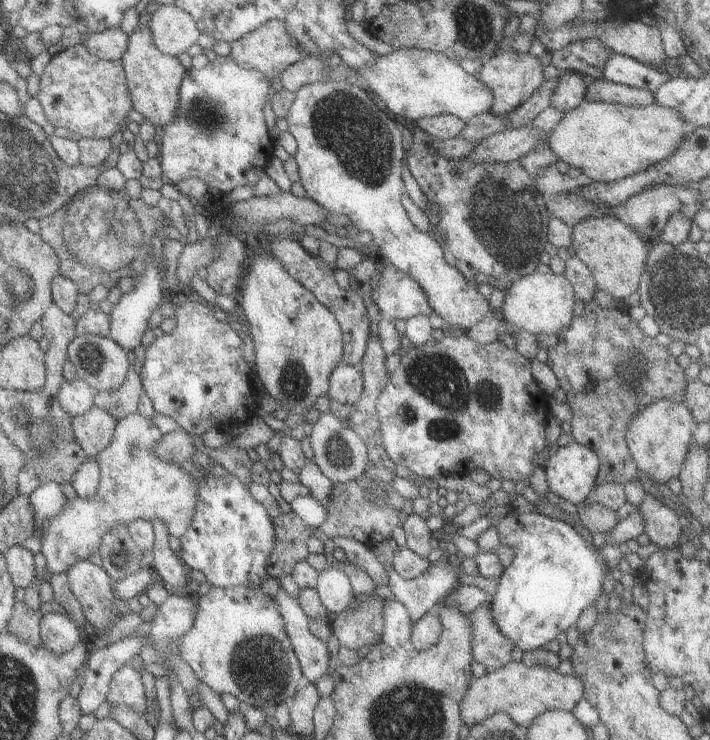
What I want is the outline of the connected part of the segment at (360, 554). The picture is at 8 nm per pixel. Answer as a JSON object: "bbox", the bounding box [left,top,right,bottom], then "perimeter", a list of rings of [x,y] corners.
{"bbox":[330,537,388,591],"perimeter":[[[345,537],[330,538],[335,547],[341,548],[346,556],[346,563],[357,565],[376,584],[379,591],[383,591],[388,583],[388,574],[377,556],[370,550],[370,546]]]}

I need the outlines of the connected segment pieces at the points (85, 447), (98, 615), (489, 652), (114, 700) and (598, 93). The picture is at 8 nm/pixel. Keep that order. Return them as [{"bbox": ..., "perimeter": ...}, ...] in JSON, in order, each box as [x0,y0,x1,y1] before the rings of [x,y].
[{"bbox":[71,406,116,457],"perimeter":[[[92,406],[71,420],[72,436],[86,457],[95,457],[109,444],[116,420],[107,412]]]},{"bbox":[64,560,142,634],"perimeter":[[[77,560],[66,569],[64,576],[73,597],[81,605],[85,621],[94,627],[97,634],[105,631],[118,617],[130,613],[139,614],[142,610],[136,597],[121,601],[115,598],[112,594],[113,580],[109,579],[99,566],[95,566],[89,560]]]},{"bbox":[467,604,513,671],"perimeter":[[[481,604],[467,614],[471,626],[471,660],[482,664],[486,671],[502,667],[511,661],[513,645],[511,640],[503,638],[491,618],[491,604]]]},{"bbox":[106,664,147,714],"perimeter":[[[130,664],[122,665],[112,673],[109,689],[106,693],[107,704],[125,704],[139,714],[147,712],[144,689],[140,680],[140,672],[134,670]]]},{"bbox":[584,77,654,107],"perimeter":[[[599,77],[587,81],[584,100],[639,107],[654,103],[654,95],[644,89],[613,84]]]}]

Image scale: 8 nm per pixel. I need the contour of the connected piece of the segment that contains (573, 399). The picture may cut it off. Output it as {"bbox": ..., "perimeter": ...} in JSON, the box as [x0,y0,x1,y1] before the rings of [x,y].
{"bbox":[544,299,686,485],"perimeter":[[[575,299],[575,304],[573,307],[573,318],[571,318],[571,324],[567,328],[563,328],[559,332],[557,337],[557,344],[551,346],[551,348],[546,349],[547,360],[544,364],[549,366],[552,370],[555,378],[557,379],[557,385],[561,387],[565,392],[566,403],[571,409],[572,417],[570,420],[570,438],[575,443],[581,443],[587,448],[590,448],[595,452],[595,456],[598,456],[599,468],[597,471],[597,476],[595,477],[595,485],[605,484],[607,482],[613,483],[627,483],[636,479],[636,474],[638,473],[631,456],[629,455],[626,443],[625,434],[627,426],[631,421],[633,416],[636,416],[645,406],[651,404],[656,399],[662,397],[664,399],[677,400],[677,402],[682,402],[684,398],[684,389],[686,386],[686,381],[684,378],[683,369],[677,365],[676,358],[669,356],[667,354],[666,348],[660,346],[655,342],[655,338],[644,336],[638,328],[638,322],[631,320],[628,316],[626,310],[619,310],[613,308],[601,308],[595,301],[585,302],[579,299]]]}

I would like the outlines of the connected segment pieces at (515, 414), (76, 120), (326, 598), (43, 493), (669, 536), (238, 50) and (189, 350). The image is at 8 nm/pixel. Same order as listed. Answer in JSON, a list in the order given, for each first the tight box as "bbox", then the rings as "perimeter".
[{"bbox":[375,335,548,483],"perimeter":[[[444,335],[440,340],[429,339],[420,345],[410,345],[404,351],[400,351],[399,364],[387,376],[387,384],[379,392],[375,401],[375,416],[379,422],[379,432],[381,434],[381,446],[387,454],[387,458],[395,466],[403,466],[415,476],[423,476],[428,479],[440,473],[462,474],[469,473],[473,468],[483,468],[489,476],[499,480],[522,480],[524,483],[531,476],[531,470],[538,464],[542,464],[546,457],[548,448],[545,440],[545,425],[548,422],[548,400],[544,392],[537,387],[535,379],[532,379],[529,371],[530,361],[525,359],[515,349],[508,348],[501,341],[490,343],[479,343],[475,340],[461,335],[452,337]]]},{"bbox":[35,44,130,139],"perimeter":[[[82,44],[65,48],[51,57],[41,72],[39,92],[35,100],[42,110],[42,116],[49,126],[62,127],[79,134],[82,138],[103,139],[113,135],[118,124],[130,110],[130,99],[119,59],[104,60],[91,55]]]},{"bbox":[314,564,351,616],"perimeter":[[[333,564],[318,572],[314,589],[319,602],[331,616],[351,605],[351,586],[340,565]]]},{"bbox":[28,482,66,540],"perimeter":[[[47,482],[28,495],[29,505],[34,513],[36,528],[34,534],[40,540],[40,528],[47,518],[56,516],[63,507],[66,498],[53,482]]]},{"bbox":[635,493,681,549],"perimeter":[[[645,493],[641,504],[635,507],[641,516],[643,516],[643,533],[645,533],[649,542],[653,542],[659,549],[673,549],[678,546],[677,539],[679,538],[681,531],[681,526],[679,525],[680,514],[675,513],[671,508],[667,508],[665,504],[659,501],[659,498],[651,496],[651,494]]]},{"bbox":[229,19,306,80],"perimeter":[[[279,19],[268,20],[261,23],[261,26],[254,28],[247,34],[243,33],[241,38],[230,42],[229,58],[242,69],[255,69],[259,71],[265,79],[269,80],[279,76],[284,68],[290,64],[301,60],[306,54],[303,50],[299,50],[299,46],[291,40],[291,36],[287,36],[286,28],[283,28],[283,22]]]},{"bbox":[138,299,255,436],"perimeter":[[[187,299],[181,306],[175,307],[175,324],[169,334],[161,333],[154,337],[147,348],[143,348],[142,364],[138,372],[143,393],[151,401],[155,415],[169,416],[191,436],[203,434],[209,428],[219,424],[239,424],[253,414],[255,398],[249,384],[249,371],[241,355],[242,336],[230,328],[230,325],[218,321],[212,316],[214,307]]]}]

